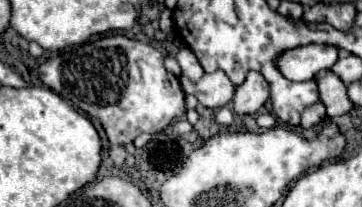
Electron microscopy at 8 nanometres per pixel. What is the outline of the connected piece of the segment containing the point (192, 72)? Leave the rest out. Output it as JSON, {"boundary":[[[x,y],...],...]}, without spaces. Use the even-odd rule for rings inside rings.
{"boundary":[[[182,48],[182,50],[176,54],[176,60],[178,60],[180,68],[182,68],[182,76],[186,76],[188,80],[198,82],[198,80],[204,76],[204,70],[202,70],[198,58],[192,54],[192,50]]]}

